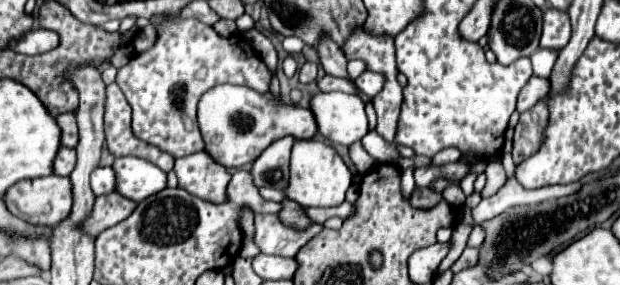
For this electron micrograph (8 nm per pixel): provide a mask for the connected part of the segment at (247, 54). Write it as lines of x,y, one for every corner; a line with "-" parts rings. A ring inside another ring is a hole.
166,18
160,24
154,24
154,28
154,46
134,54
116,76
116,84
132,106
132,130
140,140
162,152
170,152
174,158
202,152
204,140
196,124
198,98
224,82
268,92
272,74
252,50
250,40
238,32
224,38
212,26
196,18

